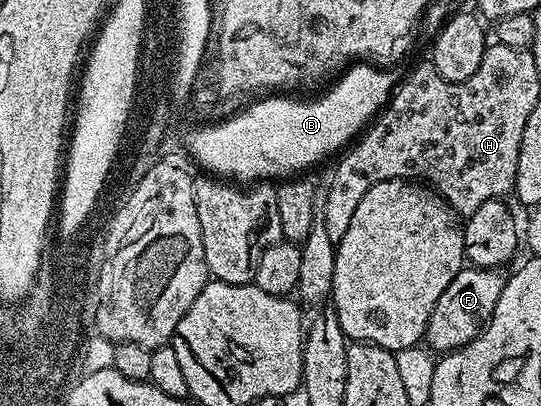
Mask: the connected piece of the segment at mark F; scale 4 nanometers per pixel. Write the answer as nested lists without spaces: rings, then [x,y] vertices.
[[[474,266],[463,267],[457,278],[453,278],[453,282],[445,286],[445,294],[441,294],[430,314],[425,337],[426,347],[435,354],[455,352],[465,347],[473,337],[483,331],[483,325],[497,306],[497,298],[501,298],[504,283],[505,276],[502,271]]]

